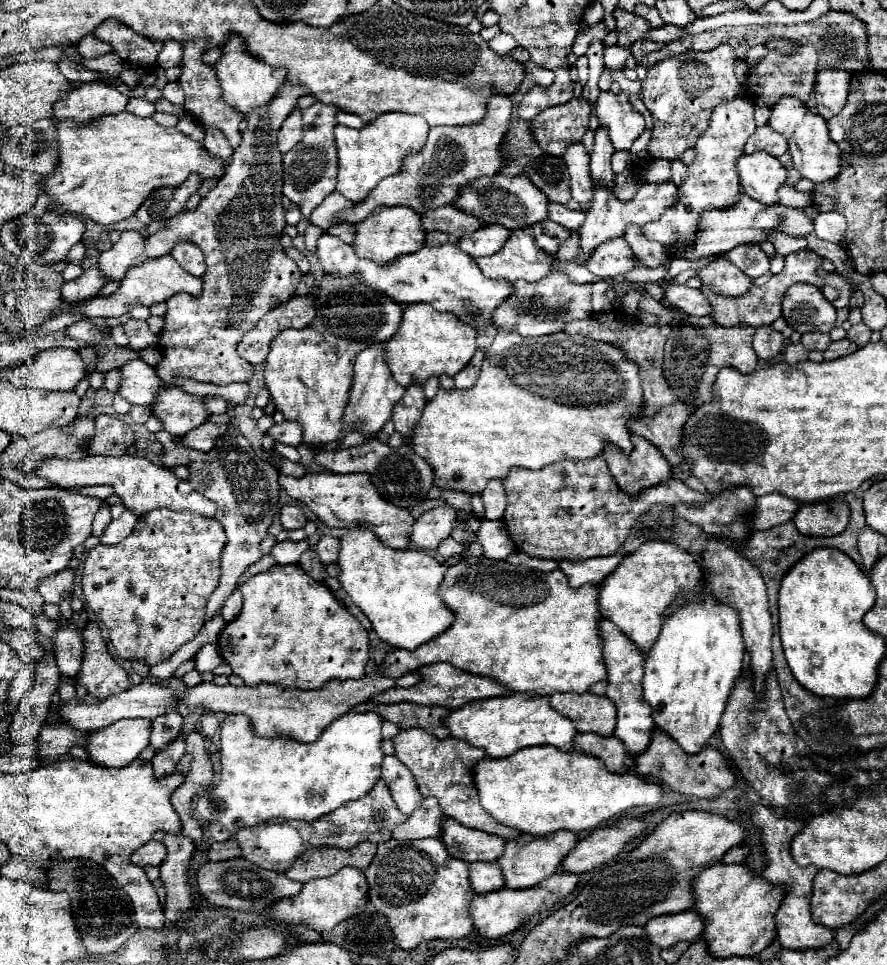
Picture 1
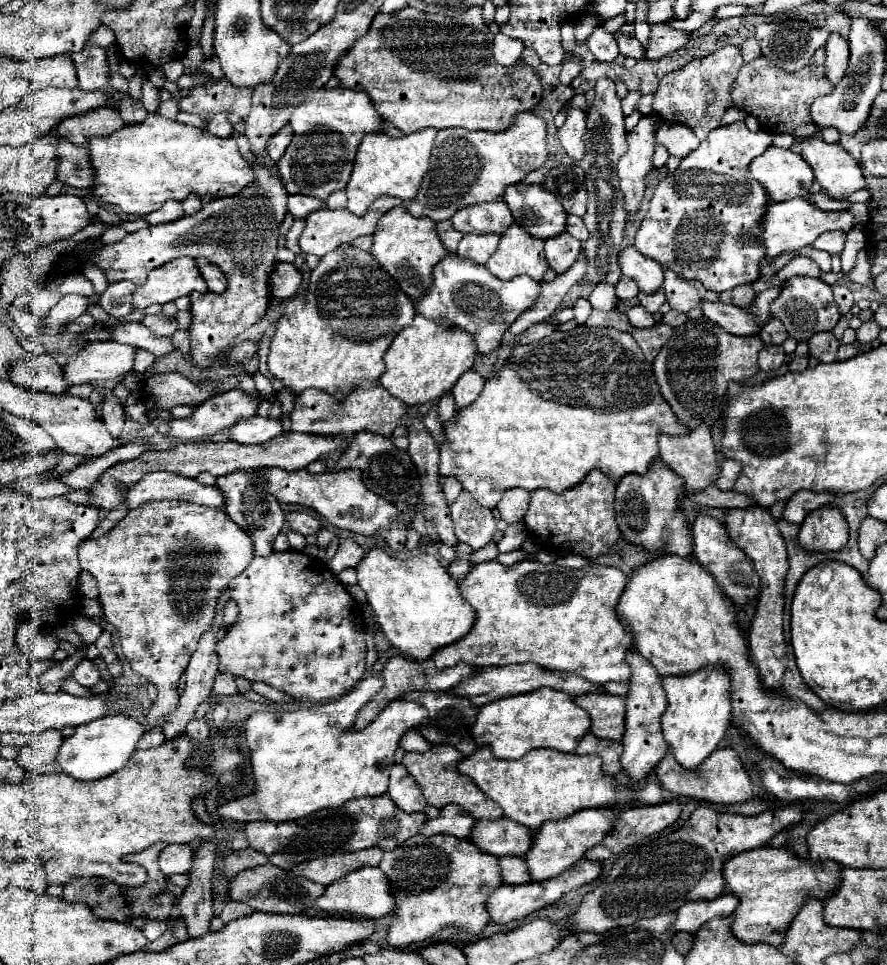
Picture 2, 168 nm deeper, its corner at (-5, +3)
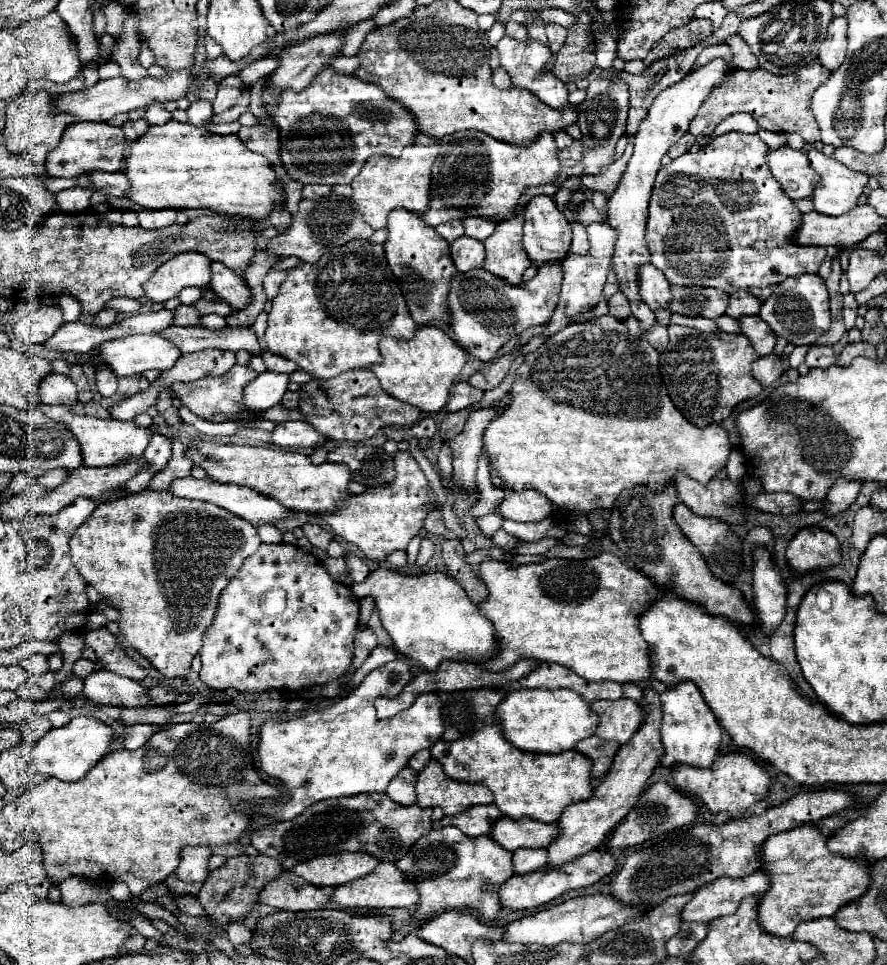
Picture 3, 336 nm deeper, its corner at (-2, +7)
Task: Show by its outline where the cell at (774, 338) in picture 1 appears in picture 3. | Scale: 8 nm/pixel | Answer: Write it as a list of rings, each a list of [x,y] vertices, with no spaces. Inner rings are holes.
[[[770,354],[766,358],[758,358],[752,366],[752,374],[762,386],[770,386],[782,374],[782,358],[776,354]]]

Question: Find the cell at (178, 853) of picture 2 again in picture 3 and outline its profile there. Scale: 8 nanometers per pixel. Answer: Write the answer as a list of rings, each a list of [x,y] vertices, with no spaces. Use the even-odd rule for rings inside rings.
[[[190,846],[180,852],[180,864],[176,868],[176,876],[186,882],[204,880],[208,876],[208,846]]]

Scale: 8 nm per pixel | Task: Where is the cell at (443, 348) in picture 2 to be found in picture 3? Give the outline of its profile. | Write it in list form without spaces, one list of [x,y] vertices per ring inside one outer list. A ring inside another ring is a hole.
[[[418,326],[410,340],[404,338],[382,338],[380,342],[382,364],[370,366],[380,380],[382,388],[422,412],[438,412],[448,402],[452,384],[456,382],[462,366],[468,362],[468,354],[440,328]]]

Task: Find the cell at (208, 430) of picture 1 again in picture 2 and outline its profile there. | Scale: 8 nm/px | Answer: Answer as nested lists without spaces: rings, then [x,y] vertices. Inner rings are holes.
[[[257,416],[257,418],[245,420],[245,422],[237,422],[237,426],[233,426],[229,436],[231,436],[231,440],[241,442],[241,444],[263,444],[263,442],[269,442],[269,440],[281,436],[283,432],[285,430],[283,430],[281,420]]]

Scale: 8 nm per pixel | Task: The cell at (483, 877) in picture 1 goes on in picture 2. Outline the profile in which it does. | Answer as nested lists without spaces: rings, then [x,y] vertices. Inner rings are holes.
[[[503,856],[499,858],[501,864],[501,874],[505,884],[527,884],[531,882],[527,864],[523,856]]]

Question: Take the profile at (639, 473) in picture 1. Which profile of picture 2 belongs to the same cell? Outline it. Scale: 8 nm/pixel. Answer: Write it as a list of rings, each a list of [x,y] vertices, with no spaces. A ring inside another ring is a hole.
[[[661,460],[653,462],[645,476],[629,474],[629,478],[621,478],[621,482],[617,482],[615,494],[615,518],[623,540],[641,546],[647,552],[659,552],[663,556],[677,554],[681,558],[689,558],[693,554],[693,538],[681,508],[683,498],[685,488],[681,476],[673,474]]]

